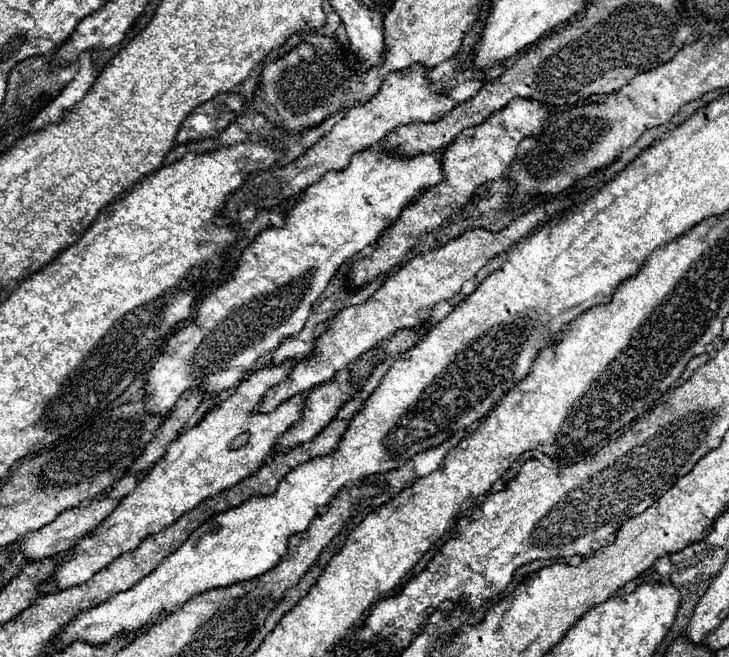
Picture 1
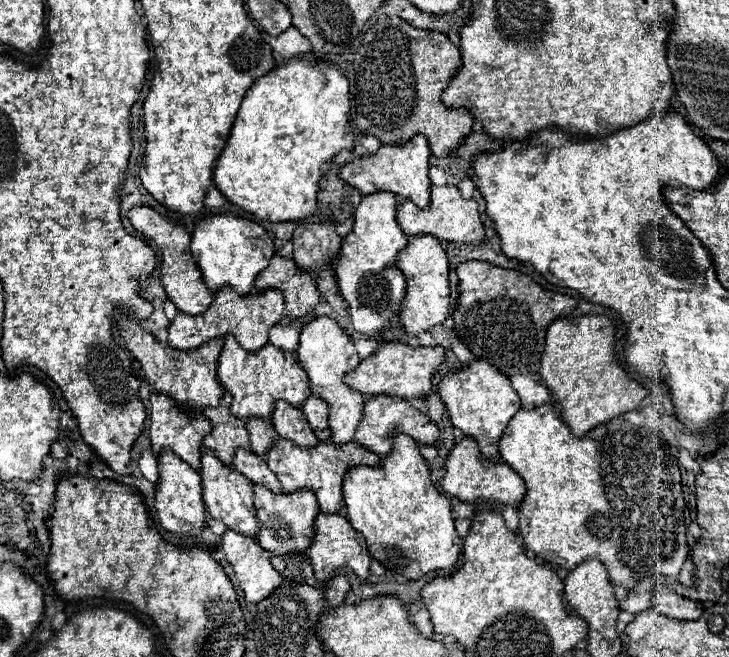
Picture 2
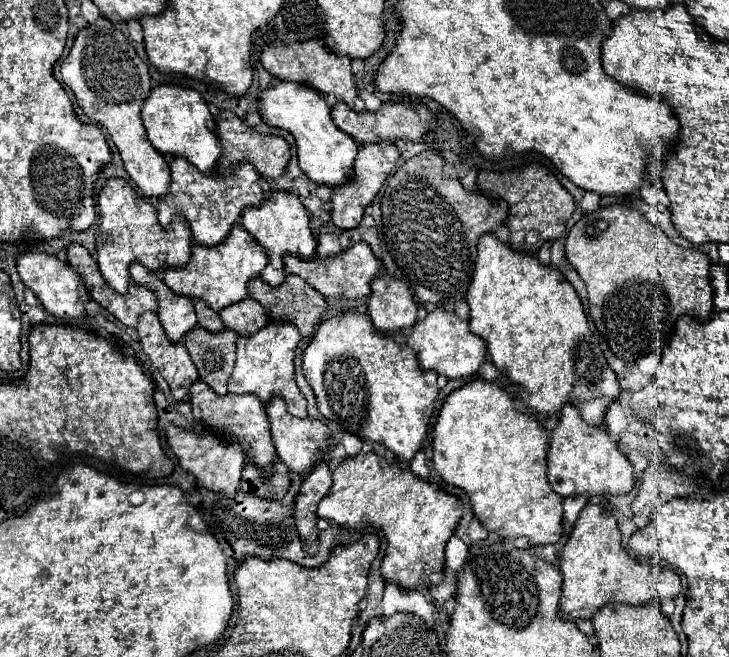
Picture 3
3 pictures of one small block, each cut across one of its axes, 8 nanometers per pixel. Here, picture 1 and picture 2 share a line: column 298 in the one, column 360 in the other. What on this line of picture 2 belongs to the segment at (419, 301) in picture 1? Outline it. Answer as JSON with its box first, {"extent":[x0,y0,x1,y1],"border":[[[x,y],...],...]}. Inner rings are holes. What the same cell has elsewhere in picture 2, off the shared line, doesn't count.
{"extent":[344,342,444,400],"border":[[[382,342],[370,358],[362,360],[354,372],[348,372],[344,376],[344,382],[366,396],[388,394],[410,400],[430,392],[434,372],[442,366],[442,360],[444,360],[442,346],[428,348],[428,346],[408,346],[400,342]]]}

